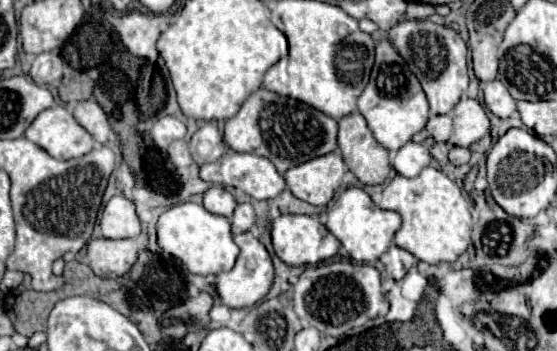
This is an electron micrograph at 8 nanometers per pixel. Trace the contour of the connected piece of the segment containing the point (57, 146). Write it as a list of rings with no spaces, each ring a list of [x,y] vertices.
[[[62,105],[44,109],[26,129],[24,137],[56,159],[82,157],[94,147],[92,135]]]

